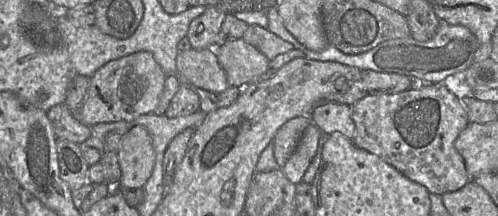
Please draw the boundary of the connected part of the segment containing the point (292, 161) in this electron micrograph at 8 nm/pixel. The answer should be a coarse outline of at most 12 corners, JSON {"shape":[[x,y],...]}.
{"shape":[[311,122],[282,167],[298,184],[316,155],[320,129]]}

